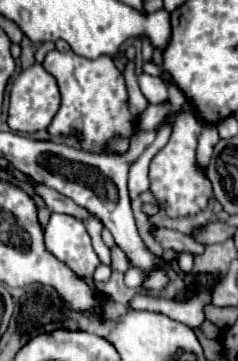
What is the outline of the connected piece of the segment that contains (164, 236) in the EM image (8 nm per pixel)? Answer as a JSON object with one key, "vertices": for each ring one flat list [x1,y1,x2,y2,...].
{"vertices":[[157,229,155,233,157,241,161,241,161,245,165,249,173,249,177,253,191,253,191,255,201,255,205,251,205,245,201,243,195,243,189,235,183,235,183,233,177,233,177,231,171,231,171,229]]}

